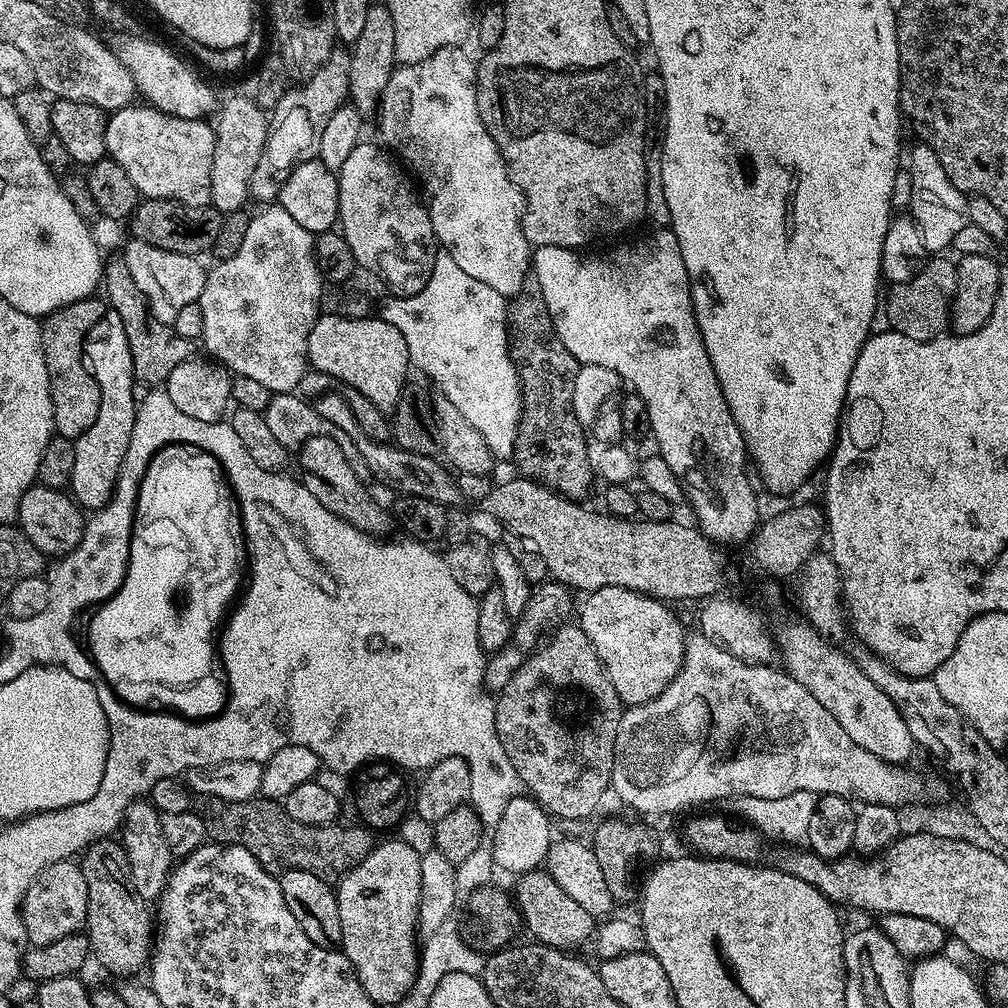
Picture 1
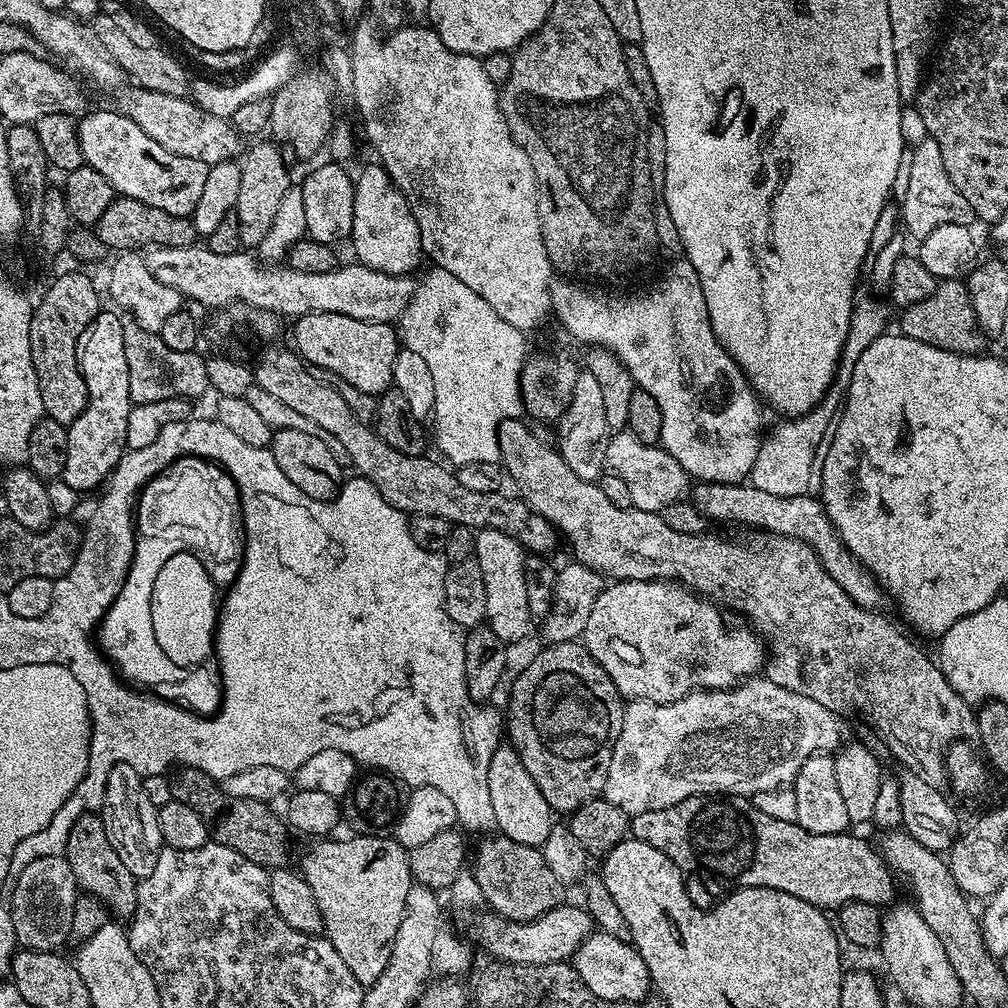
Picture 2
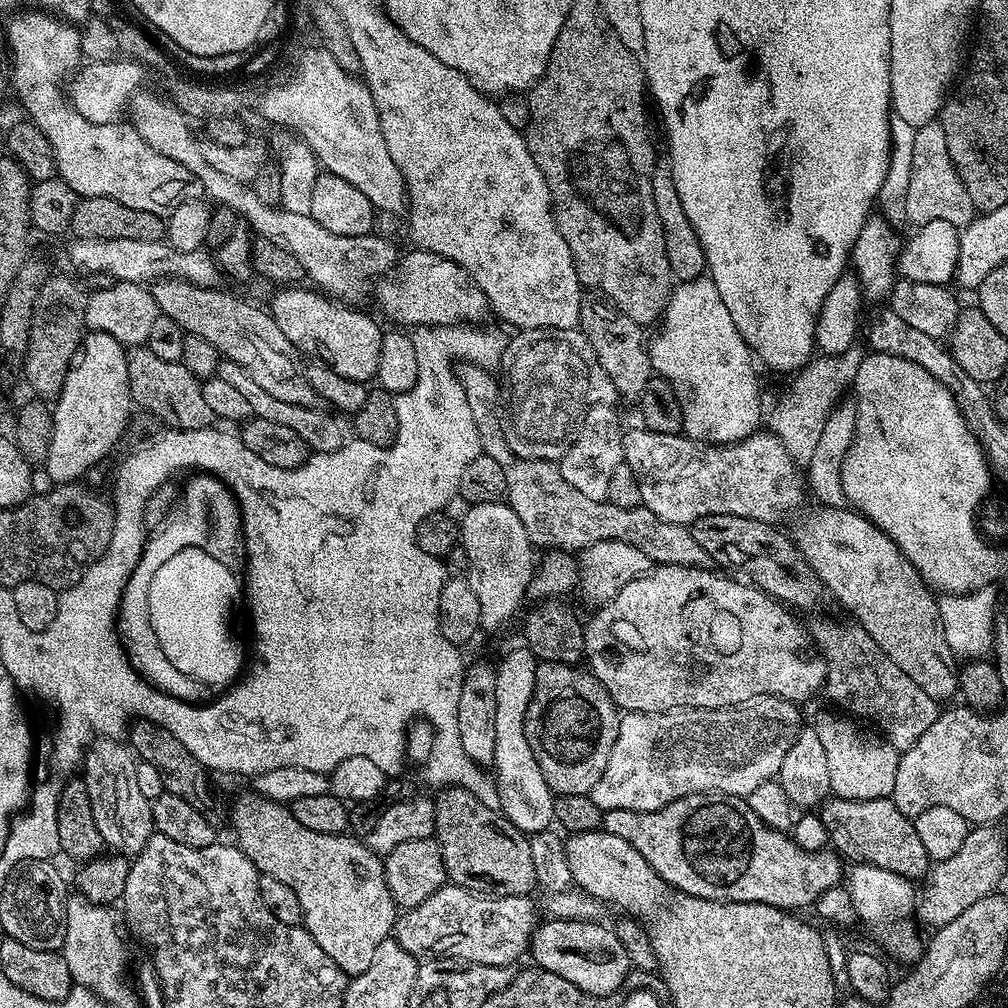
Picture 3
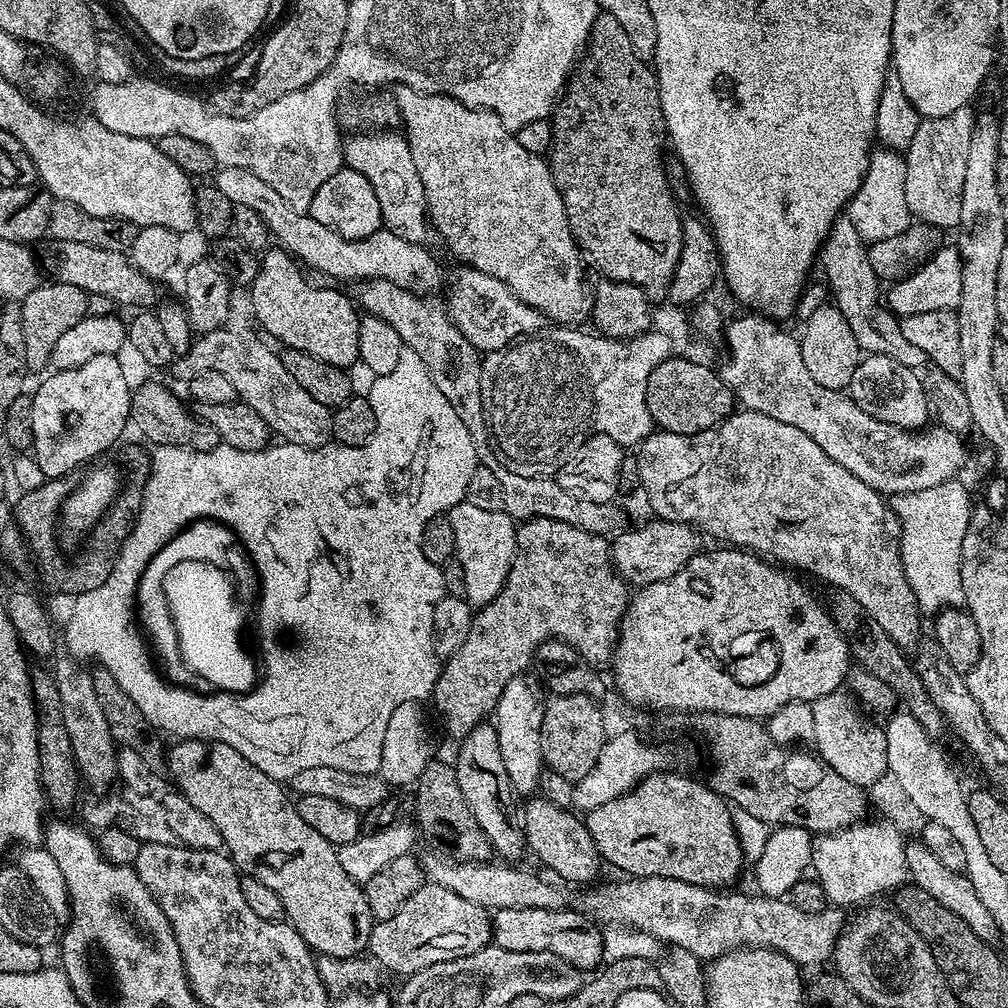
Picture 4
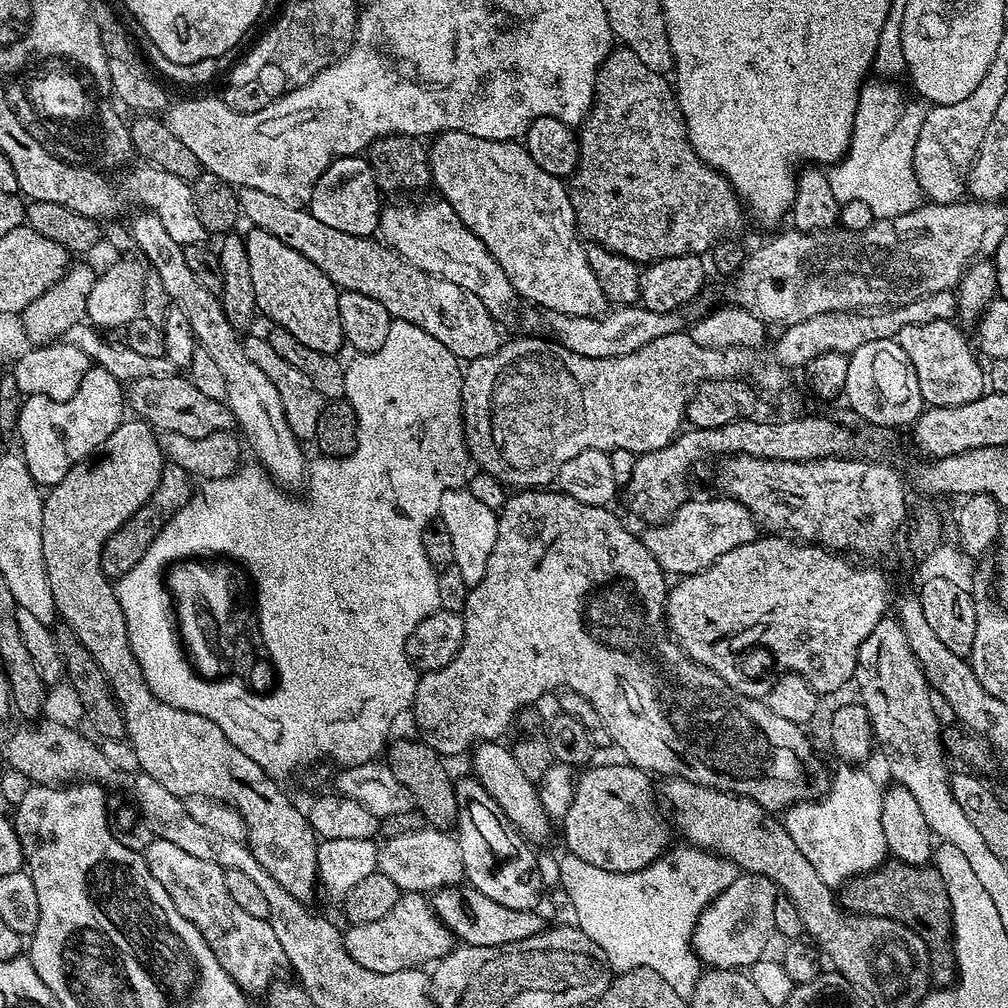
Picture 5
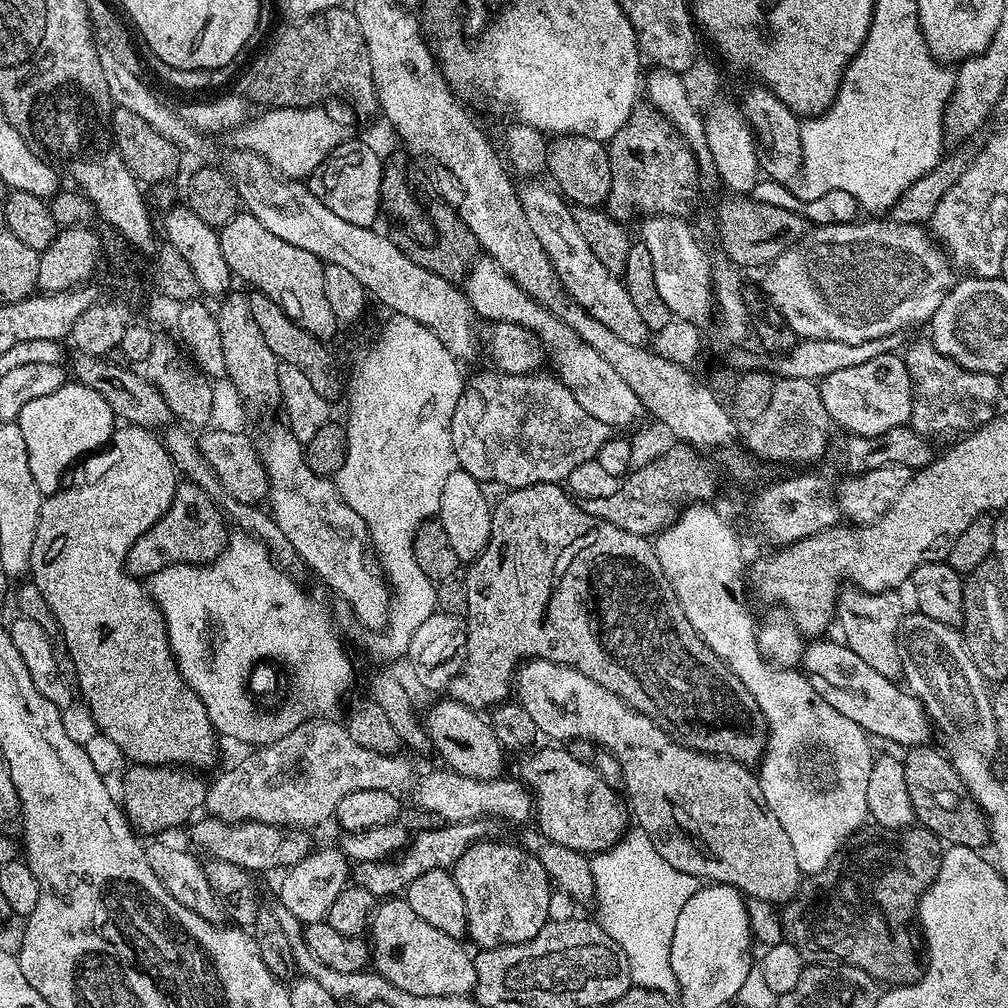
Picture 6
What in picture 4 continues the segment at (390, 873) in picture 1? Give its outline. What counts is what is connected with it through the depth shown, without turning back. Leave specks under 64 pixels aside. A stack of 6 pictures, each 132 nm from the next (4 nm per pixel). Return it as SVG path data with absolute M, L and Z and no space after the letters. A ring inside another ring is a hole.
M177 739L173 744L176 745L169 752L167 749L166 752L166 768L168 764L168 772L172 775L173 782L176 783L173 784L175 791L185 796L190 802L190 806L195 806L201 814L206 814L206 818L210 818L210 822L214 822L214 826L218 826L218 834L222 834L222 842L227 855L232 857L232 862L237 869L243 875L258 878L258 882L270 886L270 890L274 890L274 894L278 894L278 898L282 898L282 906L284 907L287 923L295 928L296 933L306 941L313 953L320 956L329 956L330 958L342 958L343 960L359 957L367 949L368 939L372 933L374 923L370 902L366 898L363 887L357 884L355 880L352 880L350 874L346 874L346 870L342 870L339 851L333 844L326 842L326 838L322 838L322 834L318 834L302 819L302 814L298 814L295 803L291 799L288 801L289 793L286 791L285 785L281 781L262 774L262 770L258 770L258 766L254 766L254 762L246 762L246 758L242 758L242 754L238 754L238 750L234 750L234 746L226 746L226 742Z

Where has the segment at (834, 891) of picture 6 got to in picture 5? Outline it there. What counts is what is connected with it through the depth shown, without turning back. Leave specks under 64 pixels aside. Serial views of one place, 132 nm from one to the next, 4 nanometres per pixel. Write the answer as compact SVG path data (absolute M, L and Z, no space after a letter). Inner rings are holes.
M895 858L889 859L879 868L856 876L843 885L838 892L838 900L847 911L862 916L891 918L914 930L928 944L929 957L934 958L934 968L947 978L956 975L956 955L952 952L952 911L946 882L935 866L907 864ZM928 892L928 893L924 893ZM936 892L936 896L934 893Z

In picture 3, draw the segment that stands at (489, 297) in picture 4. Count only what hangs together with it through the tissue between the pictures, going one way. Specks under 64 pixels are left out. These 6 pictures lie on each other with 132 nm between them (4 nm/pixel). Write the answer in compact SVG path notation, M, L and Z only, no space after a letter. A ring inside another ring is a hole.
M411 250L404 252L395 265L394 274L388 274L379 281L376 300L386 315L397 320L397 325L408 326L451 326L465 322L480 322L484 315L489 315L488 299L482 290L458 266L458 262L450 262L450 258L442 258L442 254Z

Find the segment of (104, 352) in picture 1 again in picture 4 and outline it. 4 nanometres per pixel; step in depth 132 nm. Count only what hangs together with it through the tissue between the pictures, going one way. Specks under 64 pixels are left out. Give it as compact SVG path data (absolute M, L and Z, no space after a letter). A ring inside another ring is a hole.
M119 355L115 356L99 356L98 358L90 358L90 362L82 362L82 366L77 368L71 368L70 370L64 371L53 371L51 374L53 376L45 375L40 385L37 386L36 392L31 393L32 398L32 417L34 418L34 442L30 449L31 455L35 457L35 460L38 462L38 466L42 468L42 474L49 480L58 478L59 476L71 477L73 475L72 471L75 468L80 468L83 464L91 465L92 459L95 456L100 456L120 435L124 432L124 427L129 427L130 417L132 415L132 393L133 389L128 388L128 376L124 373L124 368L120 365L121 357Z

